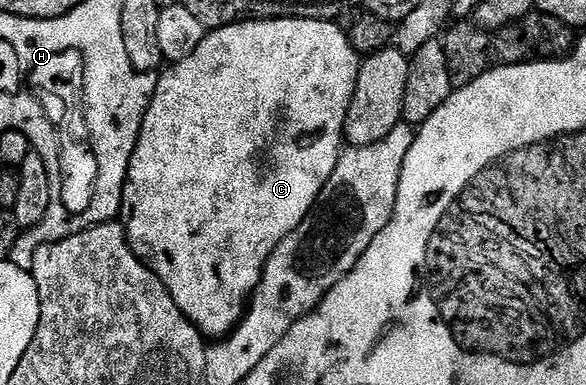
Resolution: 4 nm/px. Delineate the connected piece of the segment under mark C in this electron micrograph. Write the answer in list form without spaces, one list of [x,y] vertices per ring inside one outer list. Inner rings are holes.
[[[324,19],[241,20],[239,24],[214,28],[205,35],[204,41],[192,54],[175,61],[168,69],[165,67],[159,73],[152,101],[148,104],[134,152],[128,163],[128,177],[124,179],[124,196],[120,200],[119,219],[133,254],[148,265],[148,269],[160,280],[170,298],[174,298],[178,310],[192,323],[201,337],[223,338],[240,323],[252,293],[260,285],[260,276],[264,273],[267,260],[274,254],[279,243],[315,206],[321,188],[326,186],[340,157],[346,114],[356,89],[362,60],[353,50],[343,27],[339,23],[331,24]]]

